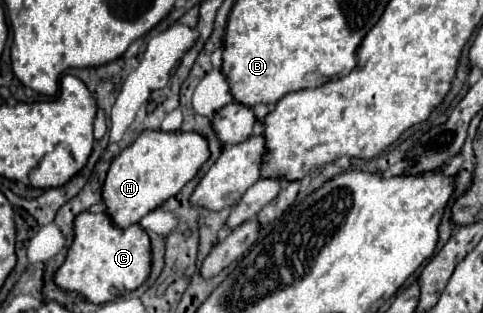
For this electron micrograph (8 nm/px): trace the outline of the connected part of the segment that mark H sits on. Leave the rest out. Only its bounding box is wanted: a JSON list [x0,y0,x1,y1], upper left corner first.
[102,130,210,226]

